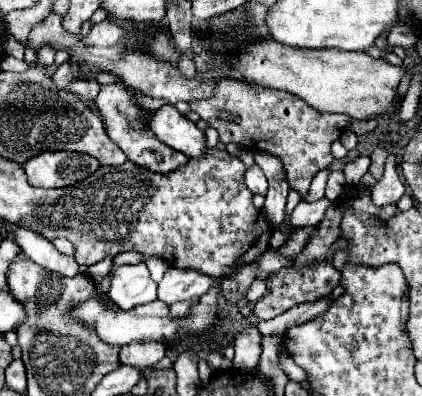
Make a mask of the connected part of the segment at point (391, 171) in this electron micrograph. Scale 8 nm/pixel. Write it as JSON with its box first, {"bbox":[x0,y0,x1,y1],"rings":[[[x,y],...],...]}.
{"bbox":[372,152,406,206],"rings":[[[390,152],[386,158],[384,176],[372,188],[372,202],[376,206],[386,206],[386,204],[398,202],[404,192],[406,192],[406,188],[404,188],[400,176],[396,172],[396,156]]]}

